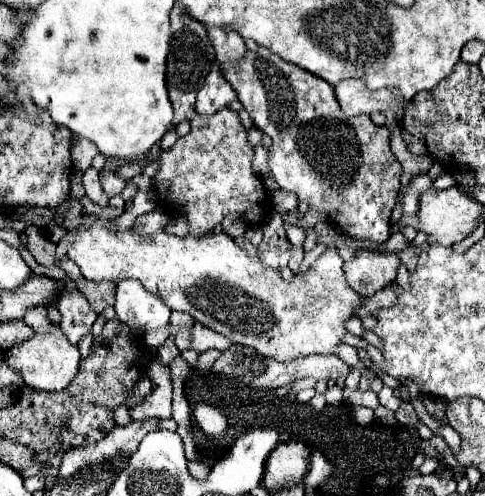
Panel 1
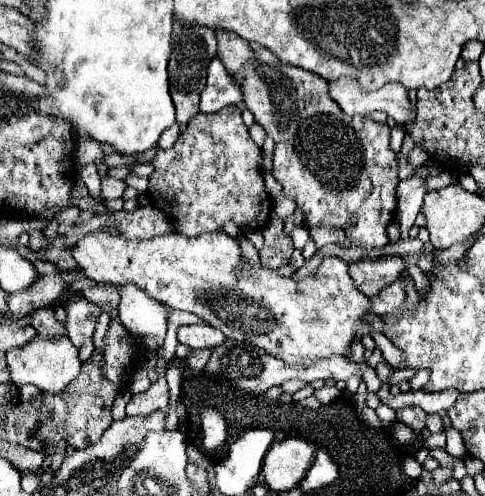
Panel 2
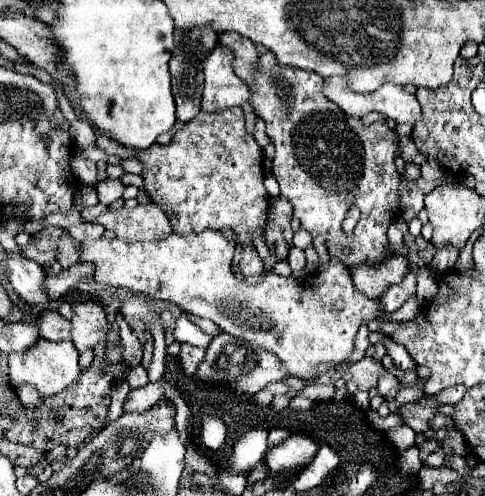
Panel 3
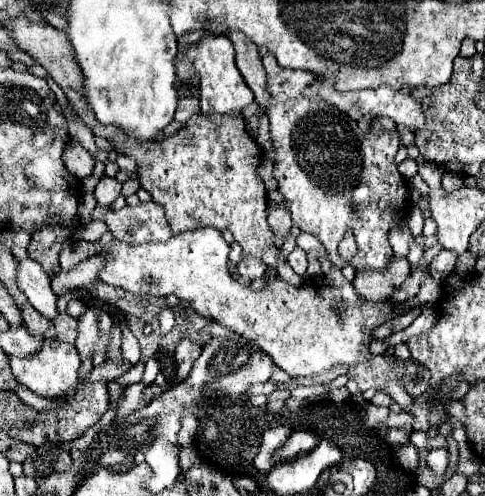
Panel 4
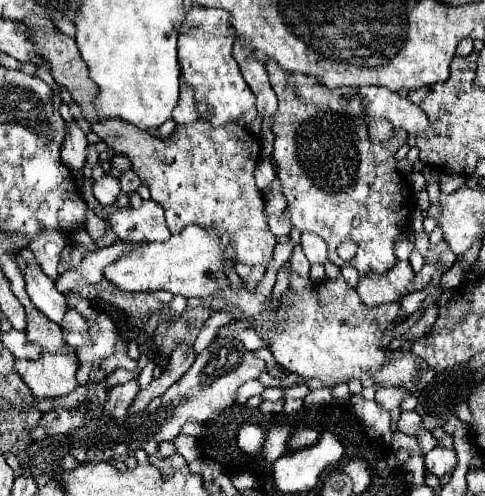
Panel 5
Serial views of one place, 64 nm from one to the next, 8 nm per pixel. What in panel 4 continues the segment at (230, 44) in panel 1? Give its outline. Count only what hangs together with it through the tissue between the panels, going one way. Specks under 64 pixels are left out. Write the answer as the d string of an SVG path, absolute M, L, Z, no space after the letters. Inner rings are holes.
M236 30L228 32L226 36L230 38L236 50L236 68L240 70L242 78L254 92L258 106L270 104L270 94L266 92L266 72L262 68L258 46L250 38L246 38L242 32L236 32Z

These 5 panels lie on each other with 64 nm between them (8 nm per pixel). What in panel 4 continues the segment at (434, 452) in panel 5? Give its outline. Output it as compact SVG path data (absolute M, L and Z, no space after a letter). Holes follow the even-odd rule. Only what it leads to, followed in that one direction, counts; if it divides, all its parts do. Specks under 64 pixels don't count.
M436 448L436 450L430 450L428 452L428 468L436 474L444 474L446 472L446 466L448 466L448 450L446 448Z

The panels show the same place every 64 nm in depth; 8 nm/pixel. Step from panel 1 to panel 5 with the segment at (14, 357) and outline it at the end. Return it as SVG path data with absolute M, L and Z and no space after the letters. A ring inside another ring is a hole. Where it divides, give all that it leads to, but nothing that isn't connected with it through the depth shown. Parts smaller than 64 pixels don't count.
M58 350L54 354L42 352L38 360L16 360L14 370L30 388L30 392L42 398L58 398L70 394L76 382L78 358L74 350Z

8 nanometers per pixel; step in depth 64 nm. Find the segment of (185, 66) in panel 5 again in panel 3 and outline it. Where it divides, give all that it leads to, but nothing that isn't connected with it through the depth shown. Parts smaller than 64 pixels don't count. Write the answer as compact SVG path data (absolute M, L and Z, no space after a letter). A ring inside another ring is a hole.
M216 46L204 60L204 76L206 76L202 94L204 112L220 112L248 102L250 90L240 78L236 78L236 74L230 68L230 62L232 52L224 46Z

